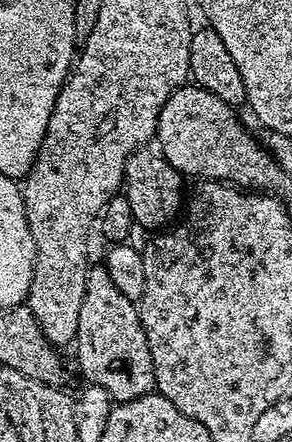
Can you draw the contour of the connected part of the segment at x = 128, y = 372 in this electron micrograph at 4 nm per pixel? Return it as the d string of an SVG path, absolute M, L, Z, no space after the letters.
M104 265L90 266L79 303L79 329L75 340L77 363L88 382L101 386L117 403L126 403L150 394L156 388L155 365L141 324L141 312L134 300L115 289L115 281Z

